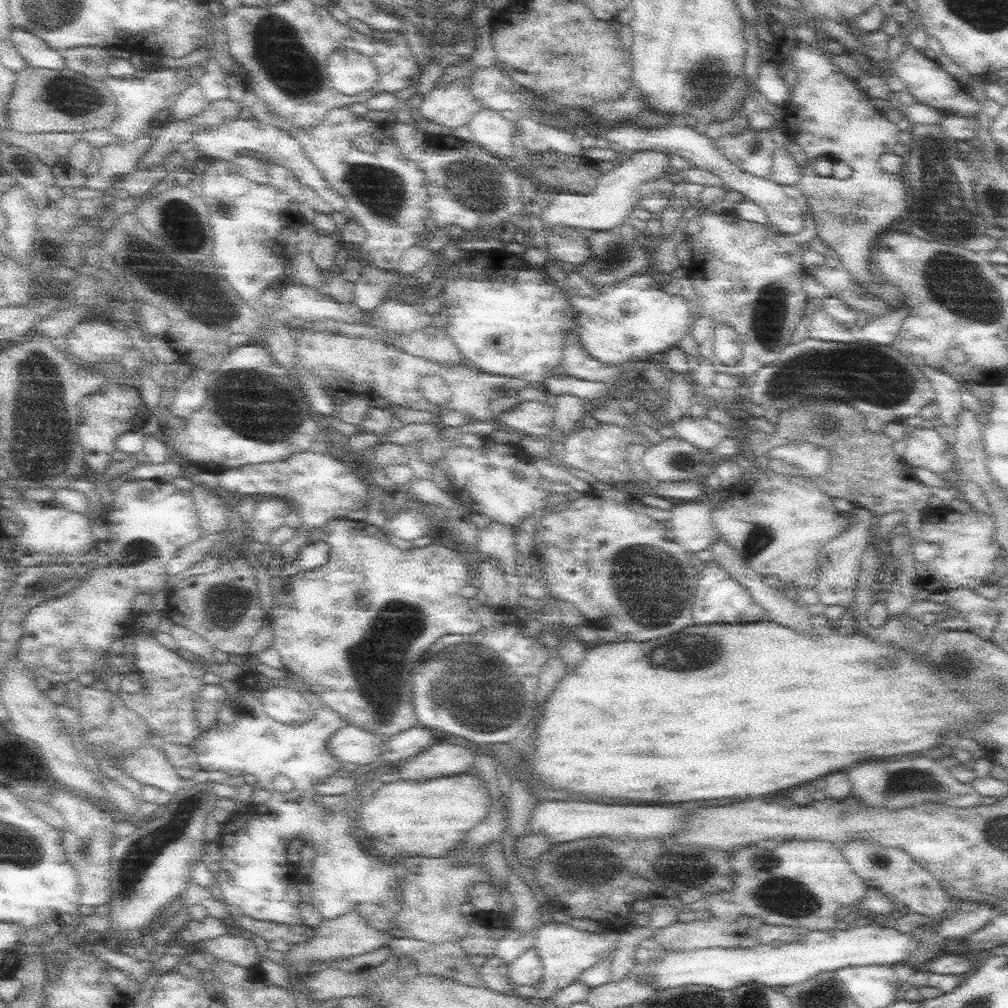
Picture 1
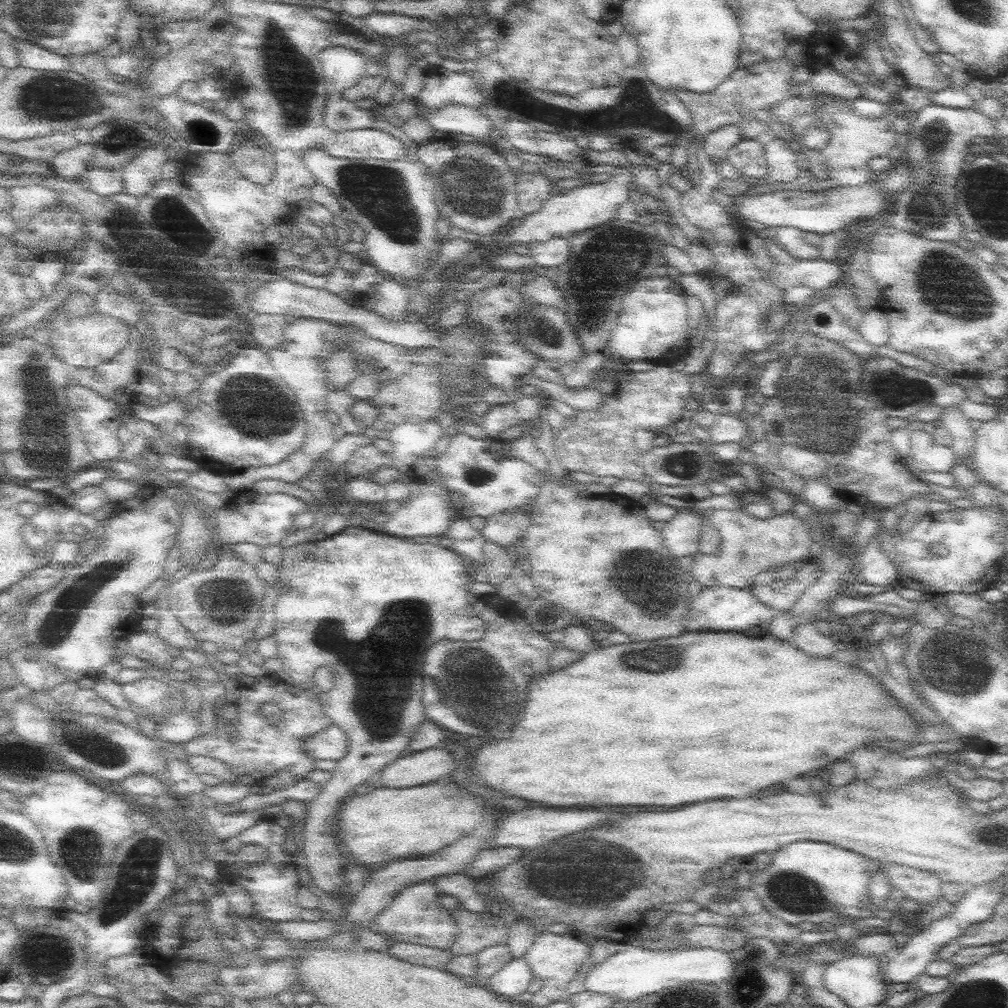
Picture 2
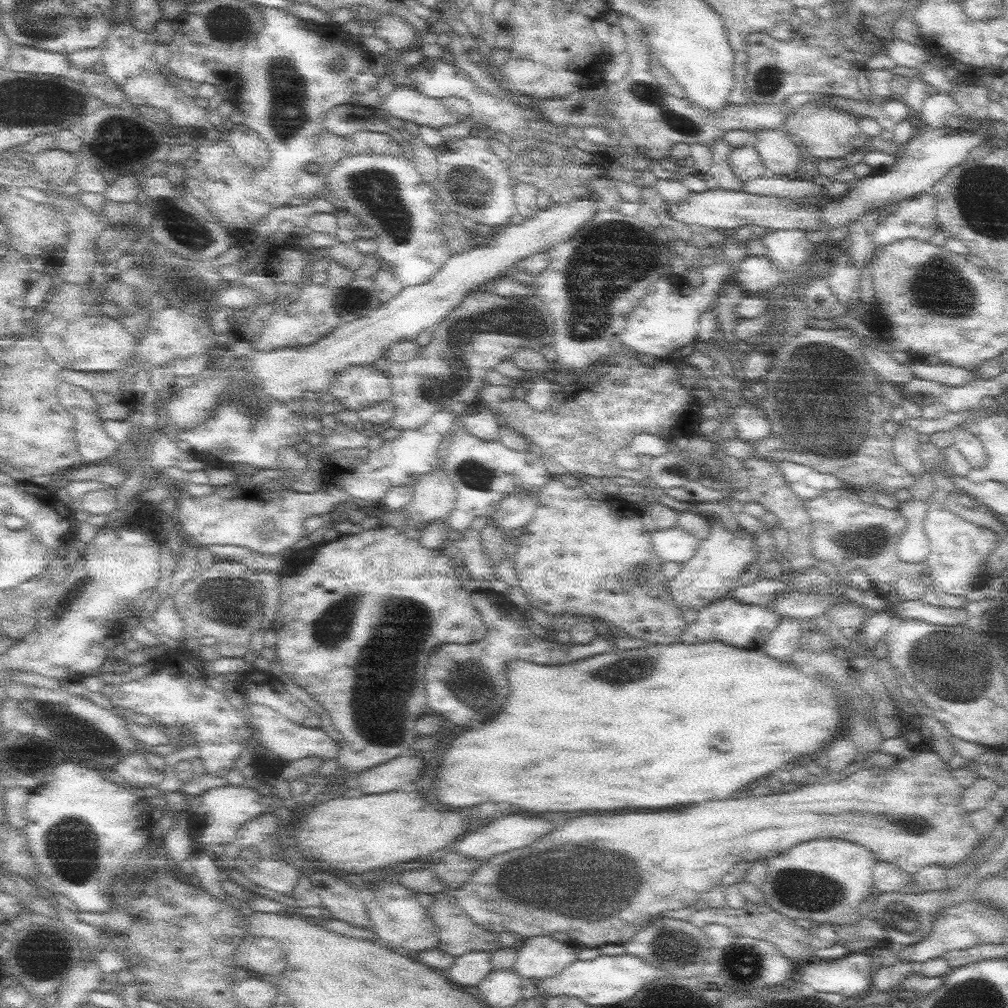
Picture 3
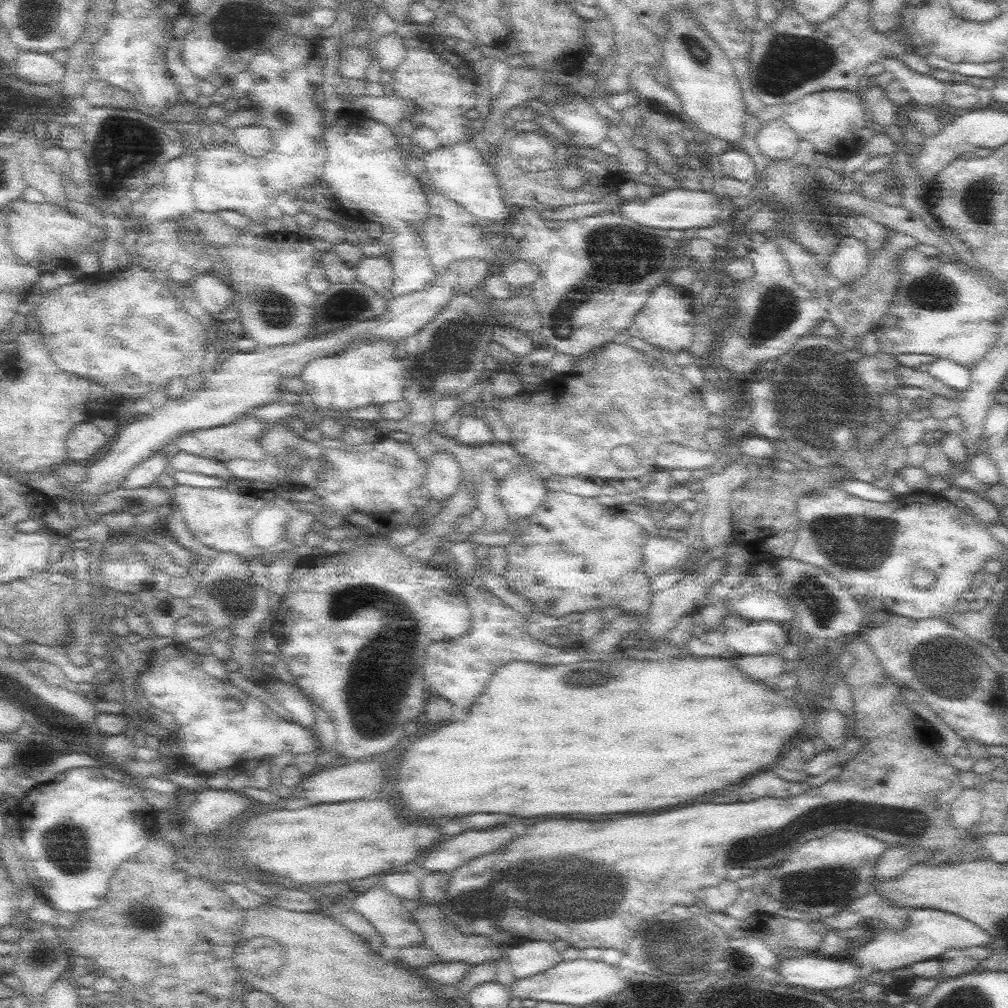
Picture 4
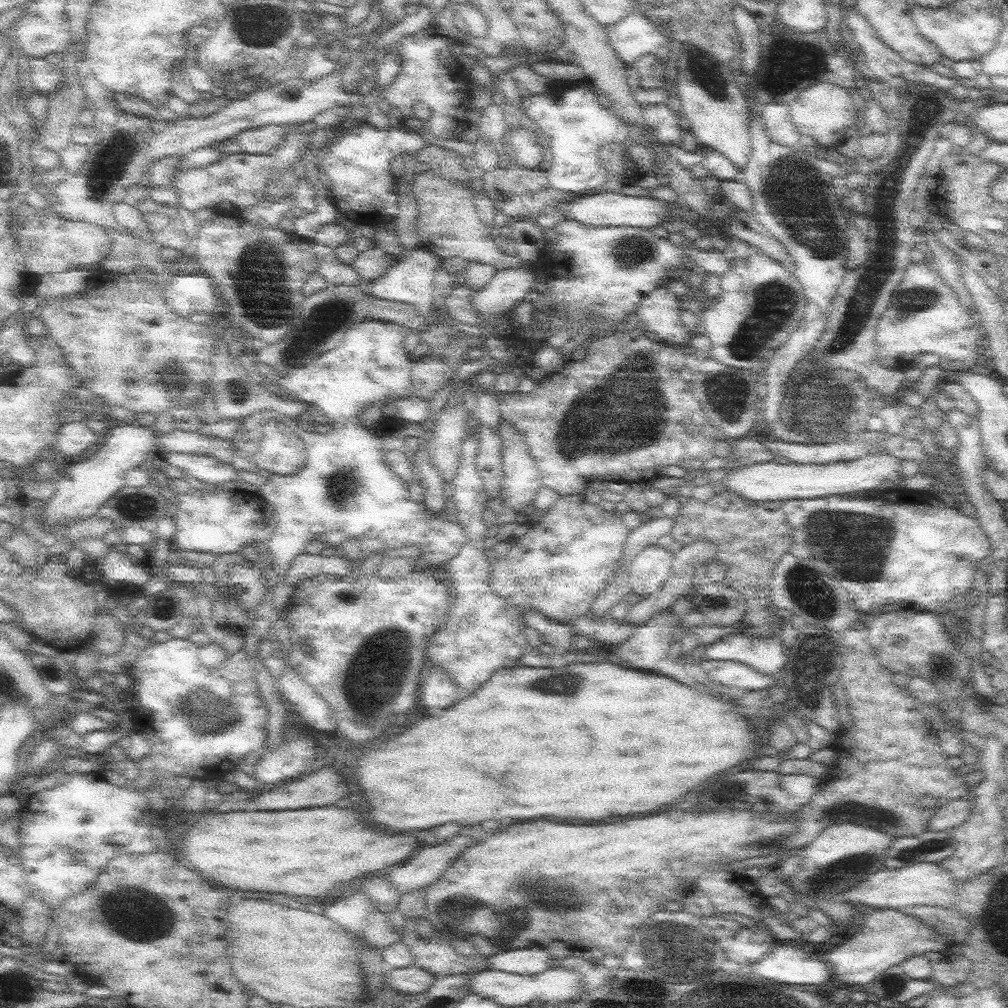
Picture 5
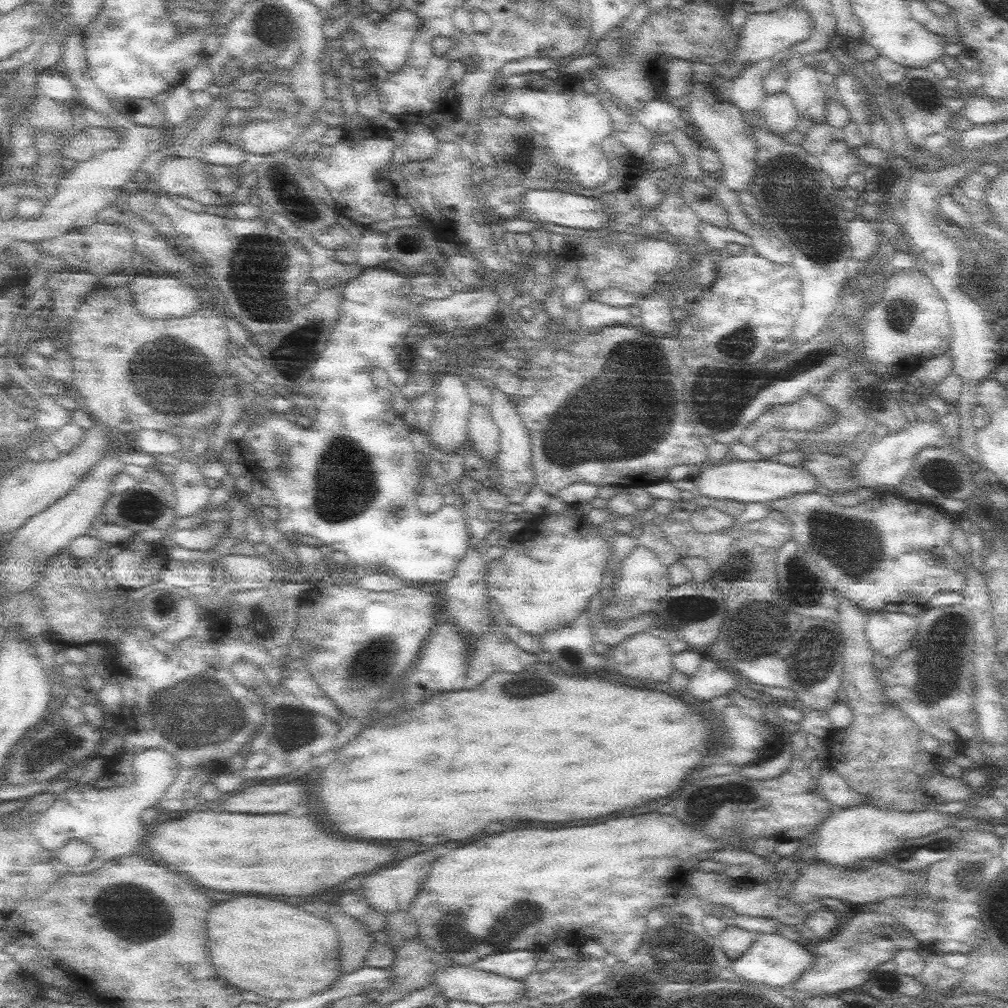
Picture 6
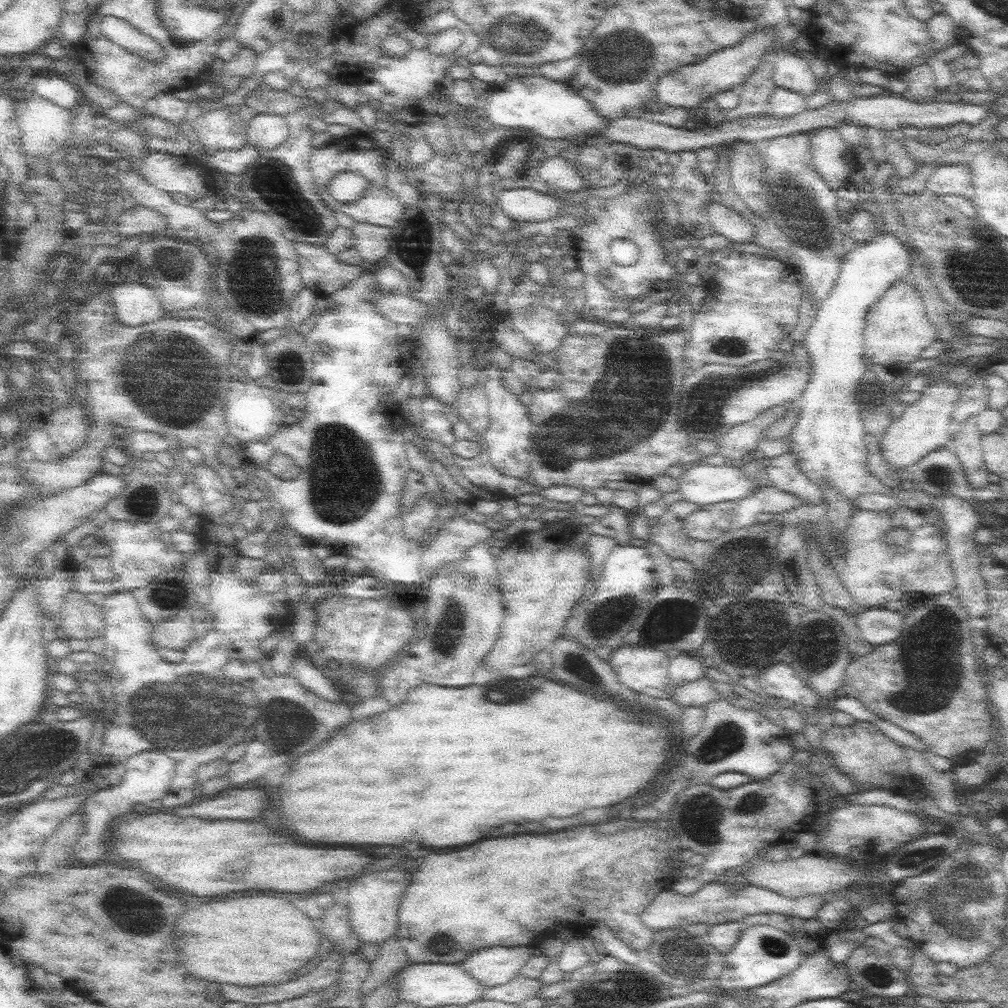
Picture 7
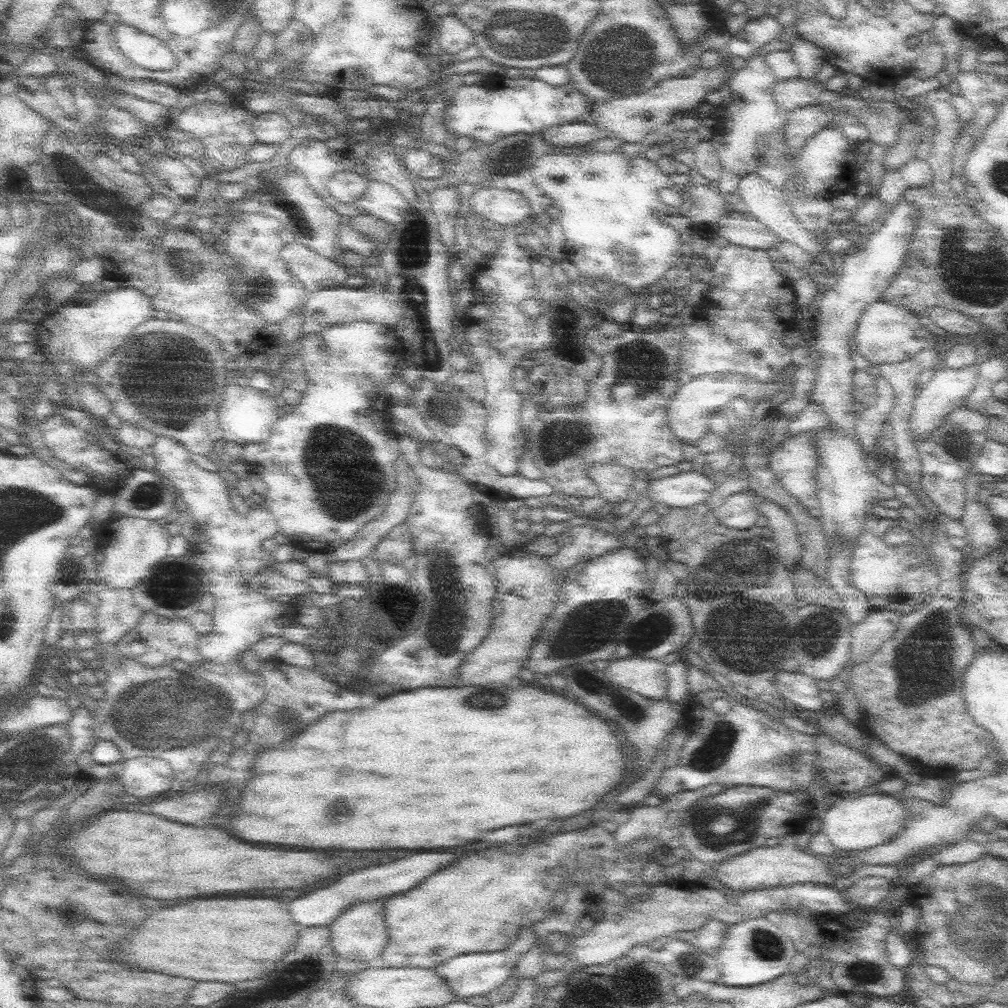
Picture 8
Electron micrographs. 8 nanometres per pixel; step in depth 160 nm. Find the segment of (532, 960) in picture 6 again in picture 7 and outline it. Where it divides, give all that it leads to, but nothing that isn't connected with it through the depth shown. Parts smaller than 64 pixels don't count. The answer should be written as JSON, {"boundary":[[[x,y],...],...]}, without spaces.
{"boundary":[[[493,946],[471,953],[459,965],[489,989],[516,978],[532,955],[531,946]]]}

